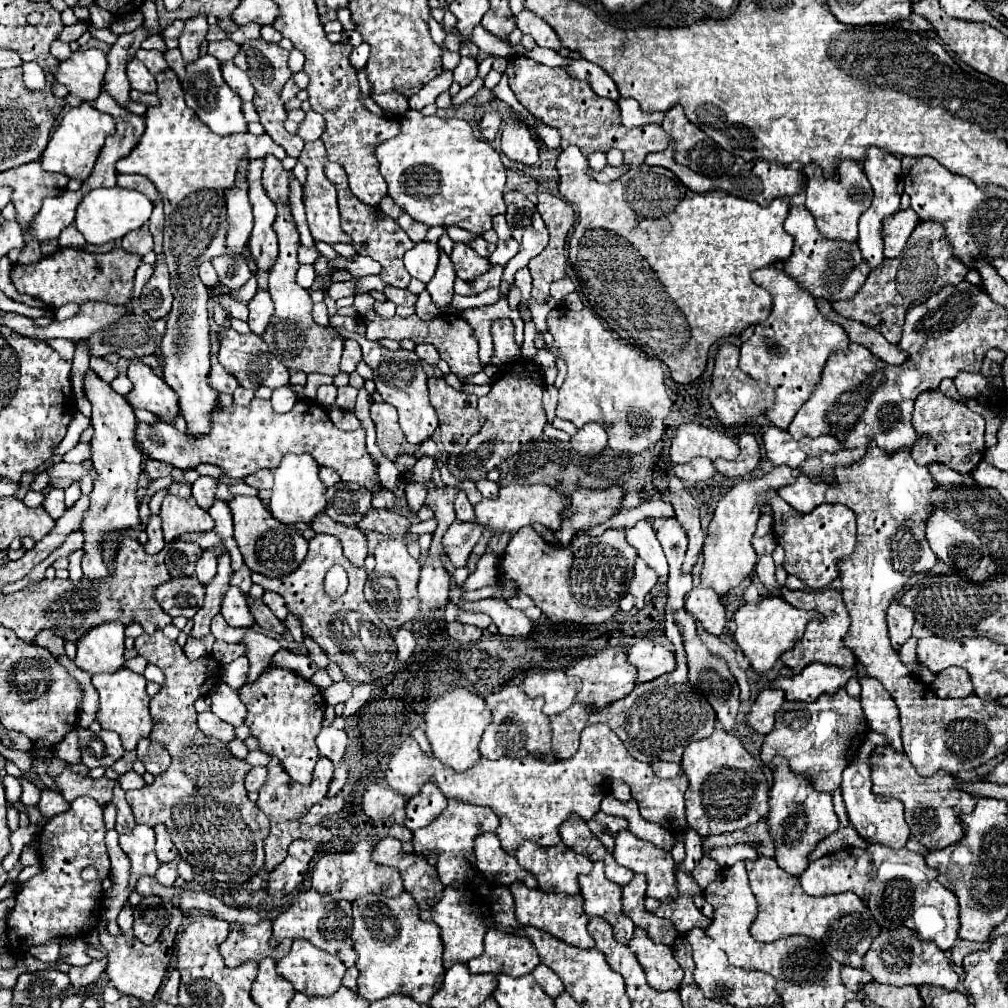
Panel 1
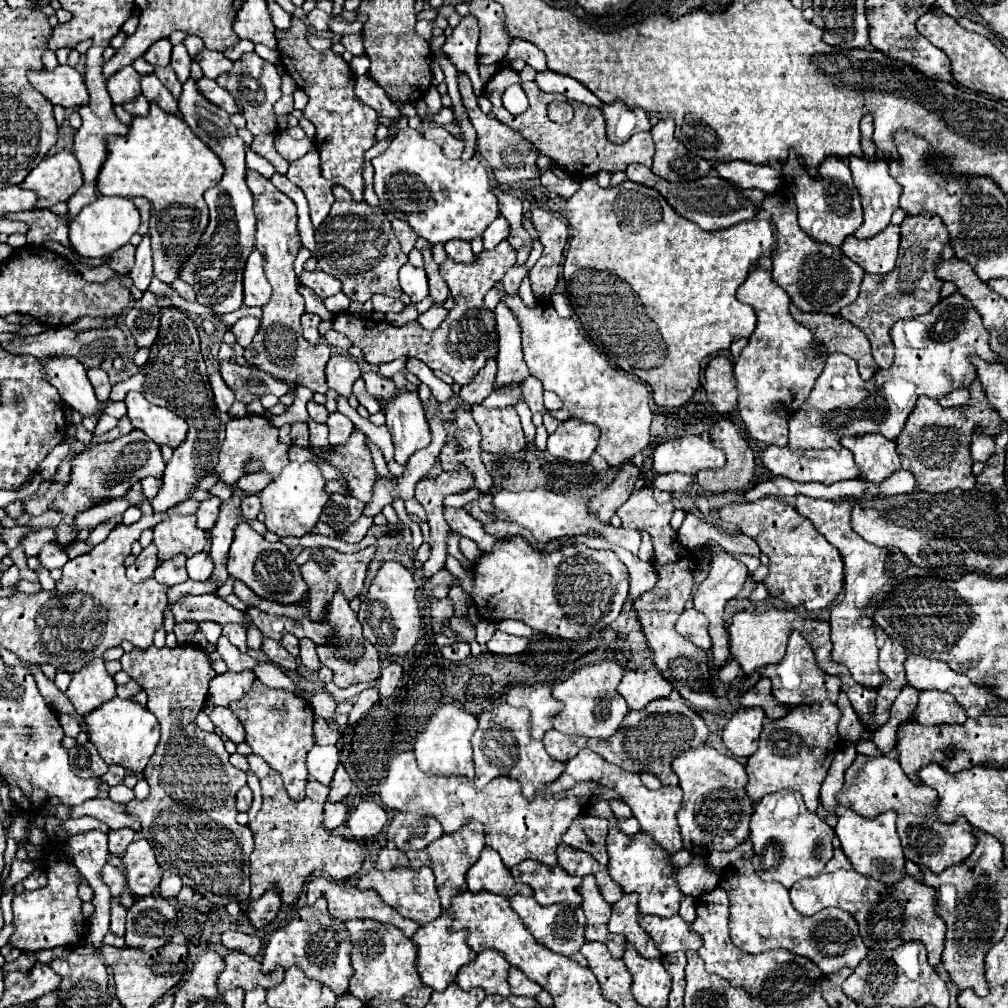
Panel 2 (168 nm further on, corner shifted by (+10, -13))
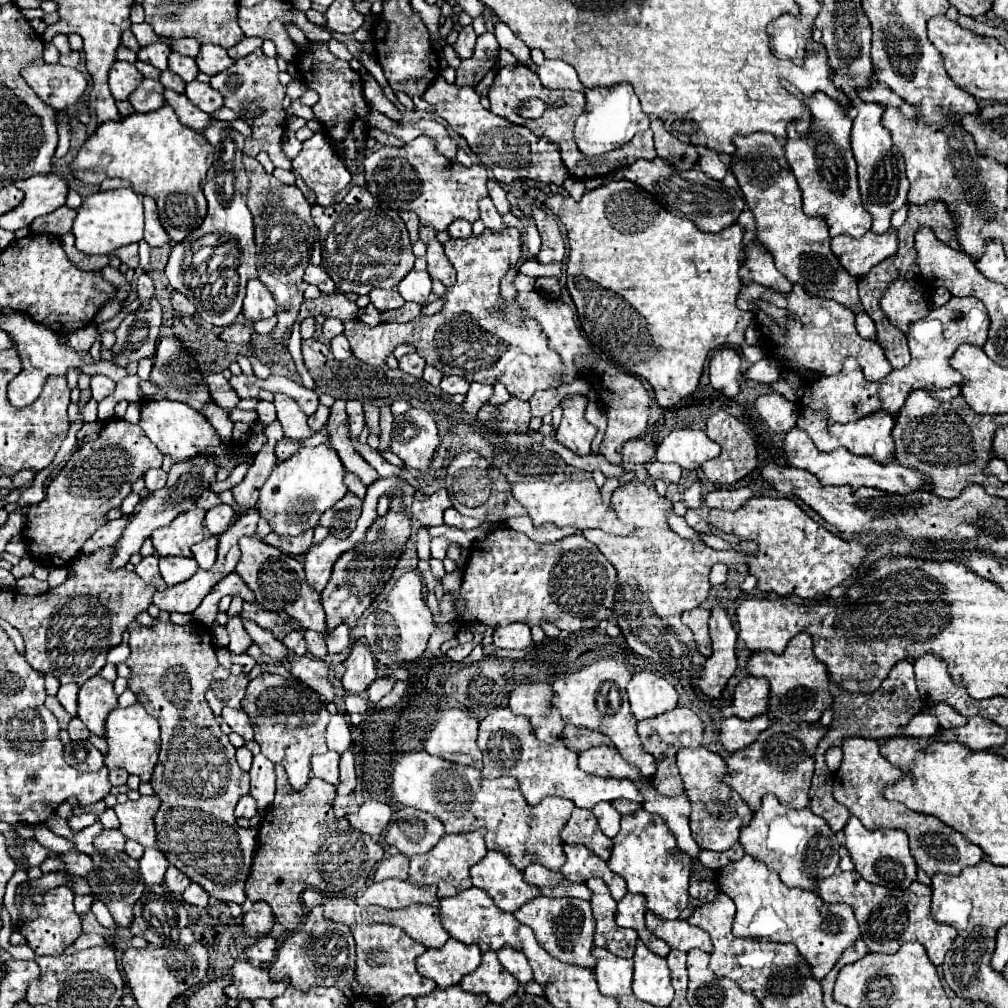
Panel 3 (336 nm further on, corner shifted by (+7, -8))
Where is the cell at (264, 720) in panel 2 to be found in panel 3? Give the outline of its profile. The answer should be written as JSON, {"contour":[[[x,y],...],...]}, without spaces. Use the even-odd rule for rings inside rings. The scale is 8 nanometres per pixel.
{"contour":[[[261,673],[249,681],[241,709],[253,723],[255,741],[261,745],[261,753],[269,761],[283,765],[291,787],[301,791],[309,781],[309,759],[315,753],[327,751],[325,727],[329,721],[329,711],[325,709],[321,697],[301,681]]]}

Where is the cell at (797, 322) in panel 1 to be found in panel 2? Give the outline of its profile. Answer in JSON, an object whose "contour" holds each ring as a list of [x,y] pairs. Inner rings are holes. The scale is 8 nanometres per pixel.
{"contour":[[[756,266],[746,282],[738,288],[738,300],[750,304],[756,310],[758,324],[750,336],[748,346],[734,364],[734,376],[738,384],[738,410],[748,432],[768,444],[788,444],[788,418],[800,408],[806,396],[812,392],[816,378],[822,374],[824,356],[812,348],[812,332],[798,324],[790,310],[790,296],[772,280],[772,274],[762,266]],[[774,406],[786,406],[786,412],[772,412]]]}

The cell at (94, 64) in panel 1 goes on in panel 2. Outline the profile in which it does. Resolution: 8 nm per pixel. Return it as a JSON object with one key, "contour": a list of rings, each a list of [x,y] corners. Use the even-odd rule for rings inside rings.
{"contour":[[[58,66],[56,70],[30,70],[28,82],[50,100],[66,110],[80,108],[88,102],[88,90],[82,74],[70,66]]]}

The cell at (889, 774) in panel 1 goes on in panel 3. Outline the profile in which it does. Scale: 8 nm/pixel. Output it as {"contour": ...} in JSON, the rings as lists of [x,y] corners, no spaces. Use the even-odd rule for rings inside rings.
{"contour":[[[849,737],[841,745],[843,749],[843,763],[835,775],[833,783],[833,797],[849,809],[851,815],[859,817],[859,821],[867,829],[879,829],[879,827],[899,827],[907,831],[911,855],[915,857],[919,869],[923,869],[927,875],[935,873],[947,873],[947,875],[959,875],[965,867],[975,865],[983,859],[983,851],[979,845],[967,841],[959,831],[955,833],[949,825],[941,823],[937,817],[917,813],[907,809],[903,803],[889,801],[883,795],[883,789],[903,779],[901,769],[891,765],[881,753],[879,743],[873,739],[861,739],[861,737]]]}

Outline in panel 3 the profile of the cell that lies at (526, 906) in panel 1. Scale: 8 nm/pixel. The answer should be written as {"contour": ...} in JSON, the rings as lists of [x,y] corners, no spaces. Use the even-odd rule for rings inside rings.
{"contour":[[[539,895],[537,899],[531,899],[529,903],[521,905],[515,911],[515,917],[529,925],[537,937],[537,941],[559,961],[569,965],[581,965],[581,967],[595,967],[595,957],[591,953],[593,949],[593,933],[595,933],[595,919],[591,915],[589,901],[583,899],[549,899]]]}

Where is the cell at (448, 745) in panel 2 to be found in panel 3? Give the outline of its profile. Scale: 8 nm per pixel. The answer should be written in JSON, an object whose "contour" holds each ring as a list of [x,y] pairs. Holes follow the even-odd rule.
{"contour":[[[447,709],[425,741],[425,751],[453,763],[481,769],[481,751],[475,743],[477,725],[479,721],[473,719],[465,709]]]}

